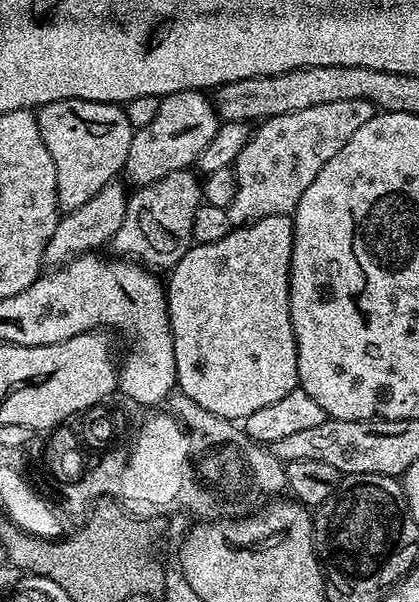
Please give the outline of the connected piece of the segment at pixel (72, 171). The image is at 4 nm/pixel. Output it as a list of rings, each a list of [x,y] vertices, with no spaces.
[[[58,100],[40,104],[37,109],[41,138],[57,170],[57,198],[64,213],[77,210],[89,202],[115,176],[124,171],[129,158],[129,142],[135,129],[120,105],[92,100]]]

